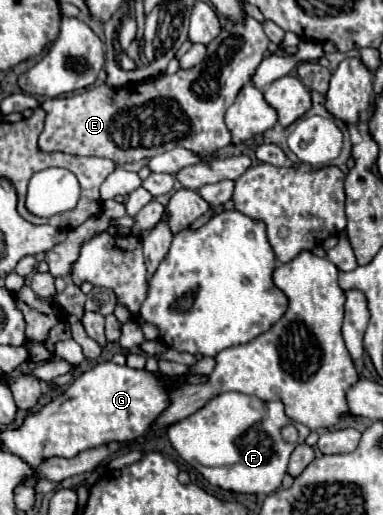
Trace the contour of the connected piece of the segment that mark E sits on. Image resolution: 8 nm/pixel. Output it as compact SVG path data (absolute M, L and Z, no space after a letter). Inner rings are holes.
M246 17L244 23L240 23L240 27L234 27L228 33L222 31L212 43L208 43L208 55L200 65L194 65L190 69L180 69L174 75L162 75L146 83L134 83L128 87L110 89L108 85L92 85L76 95L46 99L42 101L42 109L46 111L46 121L38 145L42 151L94 155L94 157L112 159L114 163L134 163L144 157L170 151L174 147L188 147L192 151L200 151L200 155L210 155L230 145L232 137L224 123L224 113L234 103L242 85L254 75L256 67L264 59L268 43L270 39L266 37L262 25L256 19Z

